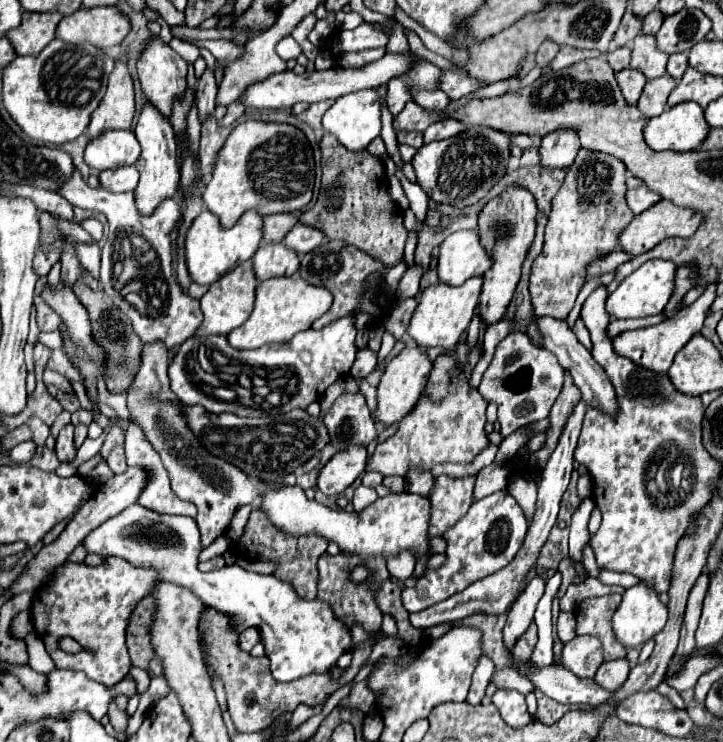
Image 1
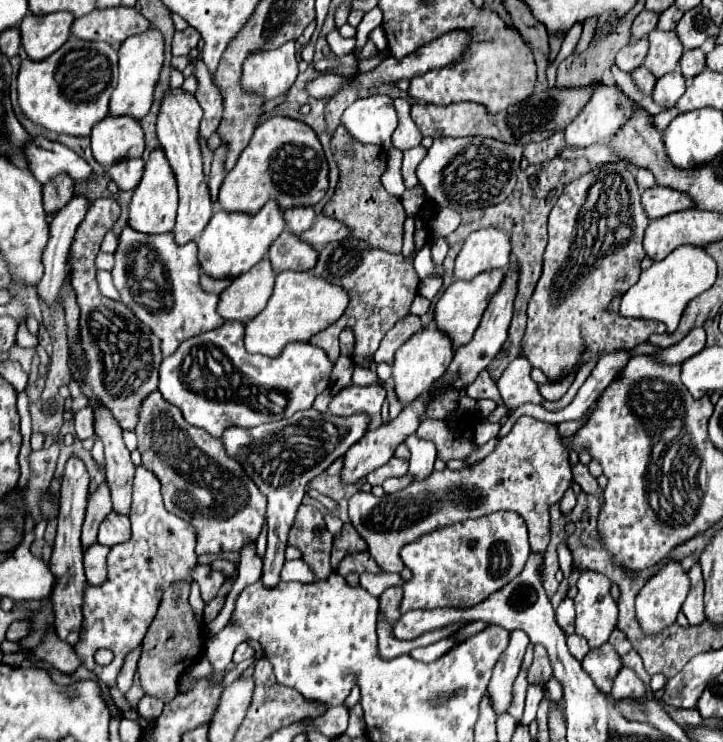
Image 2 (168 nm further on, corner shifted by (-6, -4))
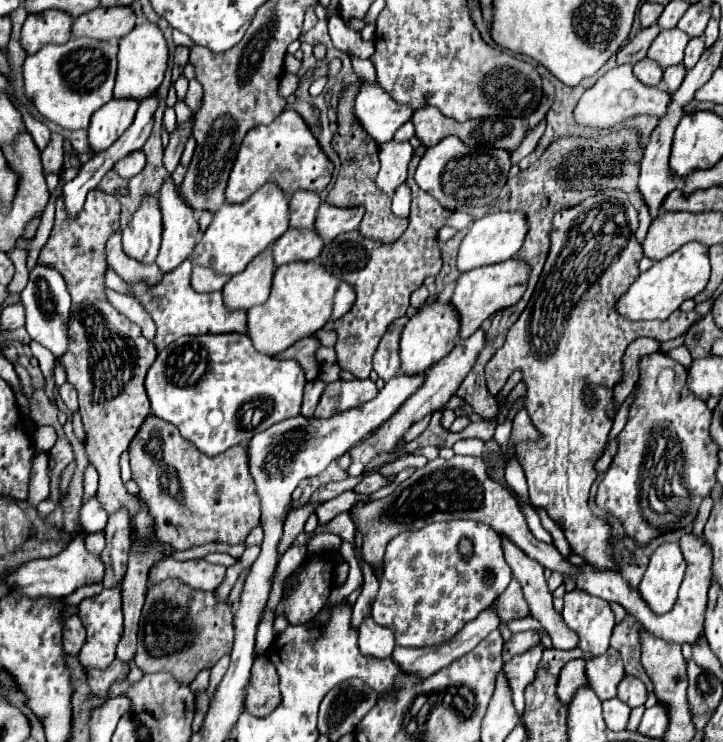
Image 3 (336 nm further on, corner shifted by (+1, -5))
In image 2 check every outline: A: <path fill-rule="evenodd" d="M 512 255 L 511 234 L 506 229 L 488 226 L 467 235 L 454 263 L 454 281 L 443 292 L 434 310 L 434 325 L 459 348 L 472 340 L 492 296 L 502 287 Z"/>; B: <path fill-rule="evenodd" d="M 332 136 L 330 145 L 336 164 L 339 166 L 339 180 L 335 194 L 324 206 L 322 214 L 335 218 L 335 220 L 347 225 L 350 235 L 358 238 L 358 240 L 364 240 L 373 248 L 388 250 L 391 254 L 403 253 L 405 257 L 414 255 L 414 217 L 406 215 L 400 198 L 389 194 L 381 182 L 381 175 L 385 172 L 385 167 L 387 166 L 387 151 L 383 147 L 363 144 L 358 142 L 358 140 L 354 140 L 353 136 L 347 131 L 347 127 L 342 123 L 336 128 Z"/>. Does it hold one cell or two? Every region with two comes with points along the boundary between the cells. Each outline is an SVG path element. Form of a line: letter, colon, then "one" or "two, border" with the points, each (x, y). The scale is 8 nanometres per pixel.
A: two, border (505, 270), (499, 268), (486, 269), (470, 279), (454, 279)
B: two, border (406, 215), (402, 223), (402, 252)

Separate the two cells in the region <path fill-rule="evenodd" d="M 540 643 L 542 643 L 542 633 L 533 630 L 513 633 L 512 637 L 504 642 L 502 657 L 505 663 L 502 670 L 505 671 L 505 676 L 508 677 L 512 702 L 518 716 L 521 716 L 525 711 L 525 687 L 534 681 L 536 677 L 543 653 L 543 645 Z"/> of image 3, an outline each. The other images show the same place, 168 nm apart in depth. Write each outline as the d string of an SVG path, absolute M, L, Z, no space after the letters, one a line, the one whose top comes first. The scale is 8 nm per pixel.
M527 630L521 633L513 633L512 637L504 642L503 661L510 661L510 659L517 657L522 652L529 651L532 646L541 645L540 643L542 643L542 633L540 631Z
M542 644L532 646L526 653L522 652L503 664L502 670L508 677L512 702L518 716L525 711L525 687L534 681L542 653Z

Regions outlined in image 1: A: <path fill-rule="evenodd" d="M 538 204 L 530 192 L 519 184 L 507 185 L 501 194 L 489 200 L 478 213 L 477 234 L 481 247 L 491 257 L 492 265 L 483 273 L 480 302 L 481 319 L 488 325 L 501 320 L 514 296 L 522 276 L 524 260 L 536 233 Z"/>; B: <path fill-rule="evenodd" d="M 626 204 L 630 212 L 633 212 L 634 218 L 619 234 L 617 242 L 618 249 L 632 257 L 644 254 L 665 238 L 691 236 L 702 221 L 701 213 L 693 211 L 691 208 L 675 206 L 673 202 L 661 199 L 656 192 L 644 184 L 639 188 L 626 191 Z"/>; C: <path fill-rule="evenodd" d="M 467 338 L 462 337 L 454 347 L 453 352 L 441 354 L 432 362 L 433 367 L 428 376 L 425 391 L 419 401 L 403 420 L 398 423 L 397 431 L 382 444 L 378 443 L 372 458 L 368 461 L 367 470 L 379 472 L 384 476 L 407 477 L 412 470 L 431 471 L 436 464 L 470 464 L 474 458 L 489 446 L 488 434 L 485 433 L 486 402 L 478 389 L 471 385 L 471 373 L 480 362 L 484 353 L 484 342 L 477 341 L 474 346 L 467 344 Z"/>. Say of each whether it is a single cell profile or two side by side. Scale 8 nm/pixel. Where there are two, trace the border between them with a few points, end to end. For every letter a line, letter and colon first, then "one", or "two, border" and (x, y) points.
A: one
B: two, border (661, 199), (647, 207), (634, 215)
C: one

